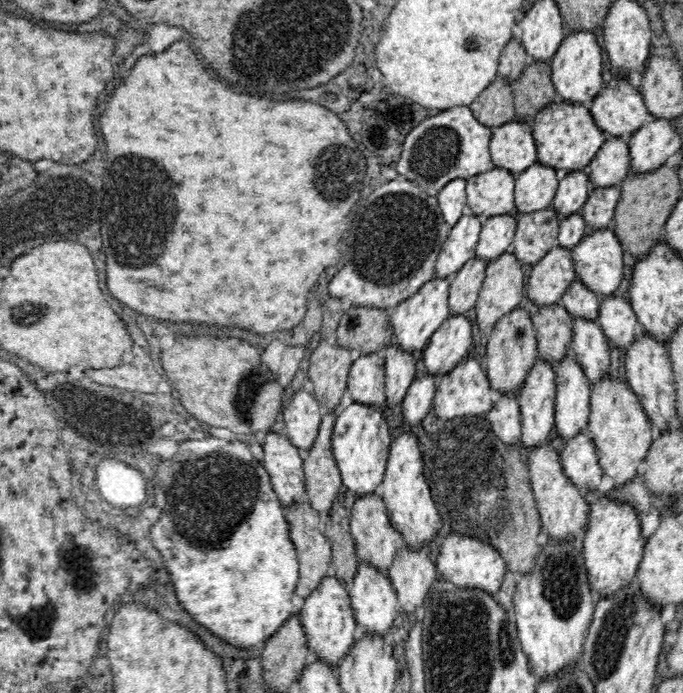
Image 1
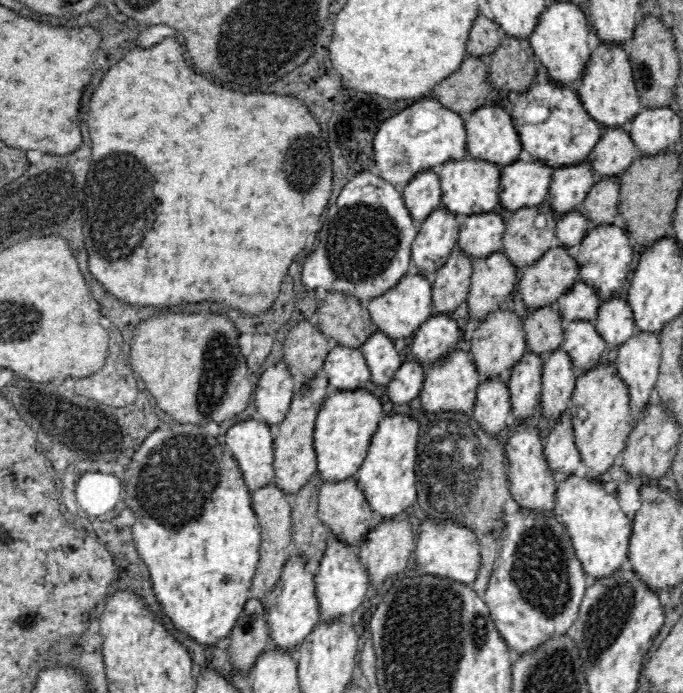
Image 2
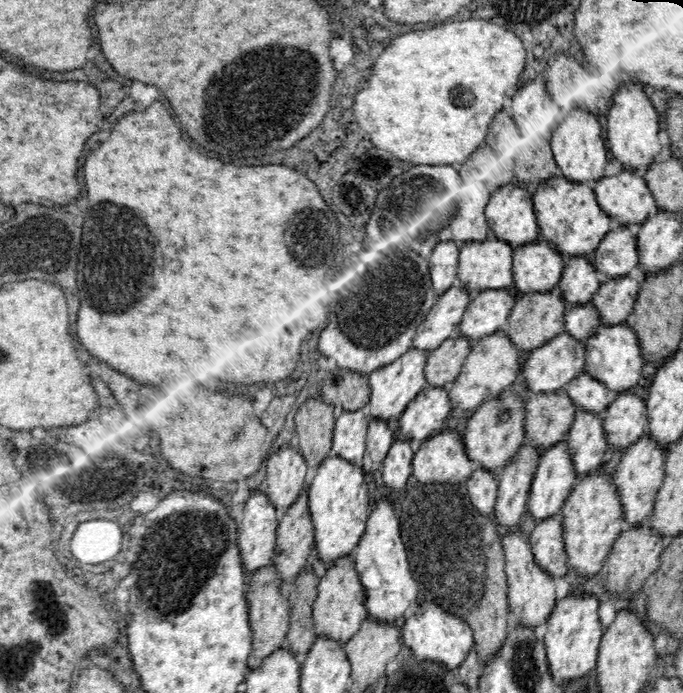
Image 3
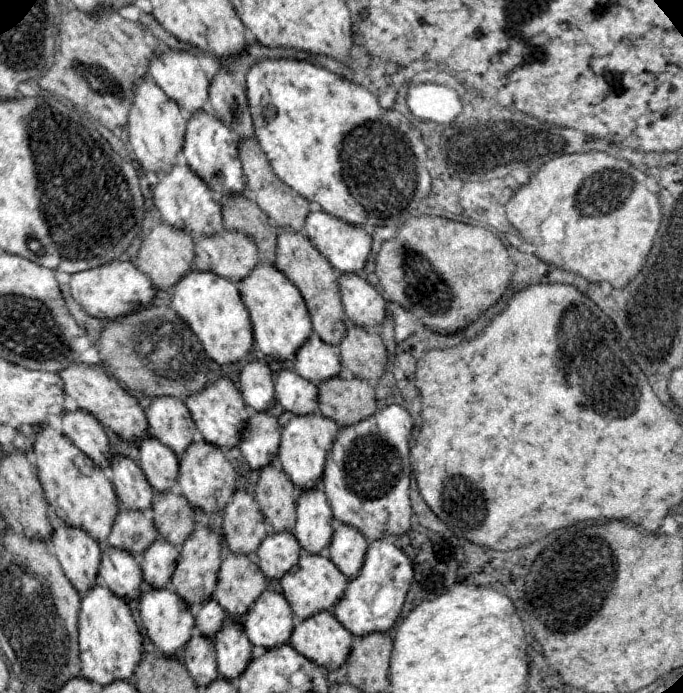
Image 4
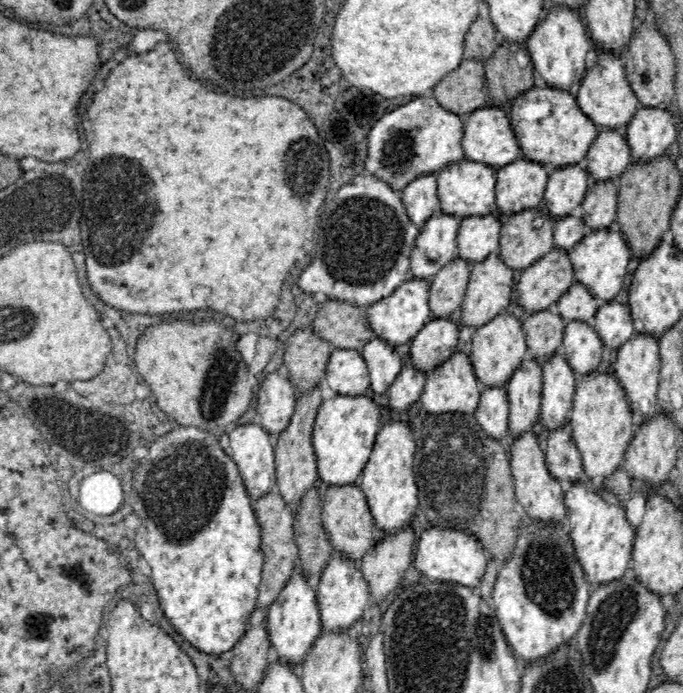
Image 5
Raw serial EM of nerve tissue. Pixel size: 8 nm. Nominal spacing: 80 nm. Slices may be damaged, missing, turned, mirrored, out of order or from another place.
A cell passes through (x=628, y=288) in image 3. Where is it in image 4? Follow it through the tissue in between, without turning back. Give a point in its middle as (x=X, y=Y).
(x=198, y=654)

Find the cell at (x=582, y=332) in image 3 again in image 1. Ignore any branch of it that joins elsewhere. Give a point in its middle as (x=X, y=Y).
(x=573, y=231)

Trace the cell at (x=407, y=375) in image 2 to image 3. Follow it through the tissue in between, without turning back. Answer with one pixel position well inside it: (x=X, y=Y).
(x=397, y=468)

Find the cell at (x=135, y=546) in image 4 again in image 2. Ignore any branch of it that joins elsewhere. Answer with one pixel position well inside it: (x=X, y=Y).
(x=582, y=343)

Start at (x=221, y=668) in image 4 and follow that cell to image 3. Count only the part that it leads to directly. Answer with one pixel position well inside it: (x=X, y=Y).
(x=581, y=279)

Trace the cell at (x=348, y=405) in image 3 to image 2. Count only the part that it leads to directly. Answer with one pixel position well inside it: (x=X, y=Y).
(x=340, y=318)

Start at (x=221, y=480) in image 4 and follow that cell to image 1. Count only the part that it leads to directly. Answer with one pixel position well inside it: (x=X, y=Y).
(x=512, y=348)

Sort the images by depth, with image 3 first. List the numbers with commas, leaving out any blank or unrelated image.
3, 1, 5, 2, 4

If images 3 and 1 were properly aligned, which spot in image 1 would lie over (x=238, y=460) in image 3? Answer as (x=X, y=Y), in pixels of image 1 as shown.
(x=254, y=416)

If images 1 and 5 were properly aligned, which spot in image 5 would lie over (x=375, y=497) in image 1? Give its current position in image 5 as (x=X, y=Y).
(x=352, y=499)

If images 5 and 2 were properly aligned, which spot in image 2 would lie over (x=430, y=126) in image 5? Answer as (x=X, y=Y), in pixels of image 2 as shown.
(x=433, y=132)

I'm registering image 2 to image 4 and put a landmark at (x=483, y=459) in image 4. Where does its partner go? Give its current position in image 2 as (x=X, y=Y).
(x=265, y=184)

